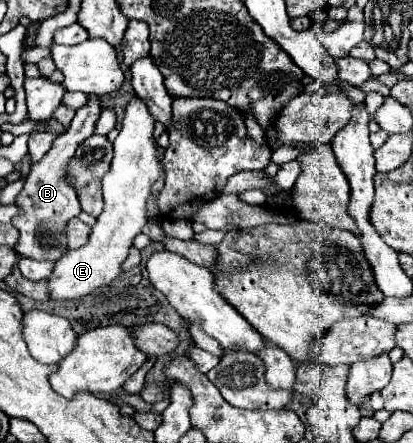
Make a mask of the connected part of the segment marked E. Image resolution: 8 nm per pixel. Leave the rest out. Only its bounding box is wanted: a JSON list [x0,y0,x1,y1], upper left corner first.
[47,98,161,300]

